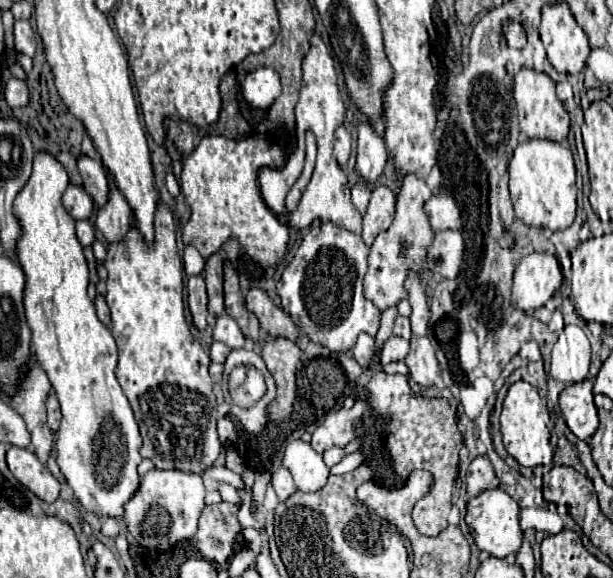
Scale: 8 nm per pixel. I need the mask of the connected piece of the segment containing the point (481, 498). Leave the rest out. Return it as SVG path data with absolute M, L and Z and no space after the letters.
M491 488L471 498L467 502L465 522L471 528L471 536L481 552L487 552L495 558L507 558L519 552L523 538L523 532L519 528L519 506L503 488Z

